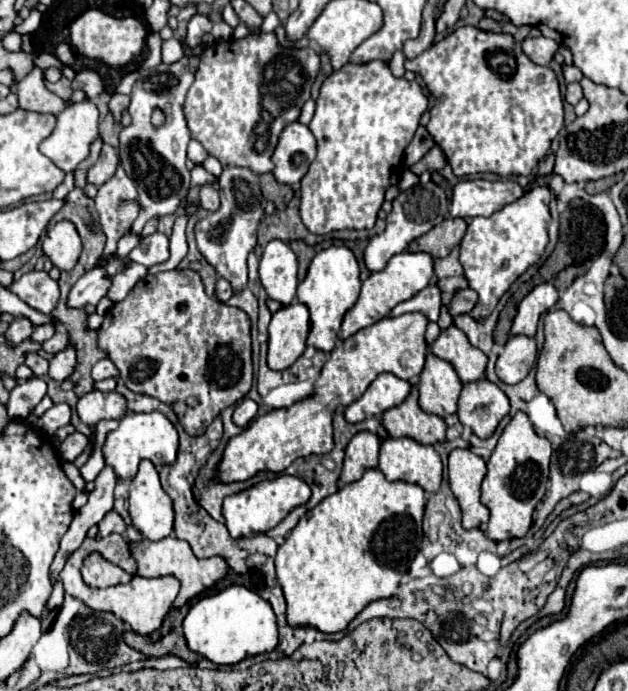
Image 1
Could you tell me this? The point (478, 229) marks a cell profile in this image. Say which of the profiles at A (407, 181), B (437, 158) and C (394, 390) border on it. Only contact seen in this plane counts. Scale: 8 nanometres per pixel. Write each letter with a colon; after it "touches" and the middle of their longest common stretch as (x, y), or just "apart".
A: apart
B: apart
C: apart

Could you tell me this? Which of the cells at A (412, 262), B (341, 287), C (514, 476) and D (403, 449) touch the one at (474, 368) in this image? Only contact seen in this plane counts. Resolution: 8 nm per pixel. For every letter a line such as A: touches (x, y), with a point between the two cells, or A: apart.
A: apart
B: apart
C: apart
D: apart

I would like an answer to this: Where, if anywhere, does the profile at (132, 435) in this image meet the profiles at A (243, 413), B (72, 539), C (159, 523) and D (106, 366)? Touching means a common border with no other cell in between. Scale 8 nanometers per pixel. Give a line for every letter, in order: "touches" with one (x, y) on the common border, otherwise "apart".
A: apart
B: touches (113, 470)
C: touches (140, 462)
D: apart

